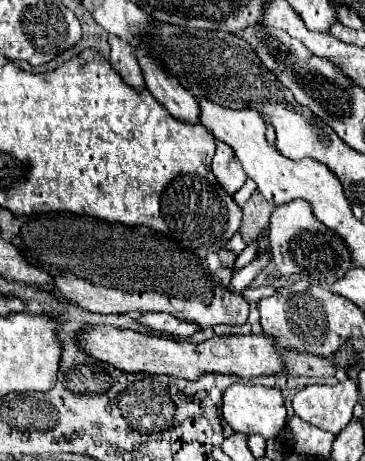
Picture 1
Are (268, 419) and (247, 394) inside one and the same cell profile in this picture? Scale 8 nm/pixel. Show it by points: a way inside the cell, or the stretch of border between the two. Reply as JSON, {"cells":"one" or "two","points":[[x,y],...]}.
{"cells":"one","points":[[259,409]]}

